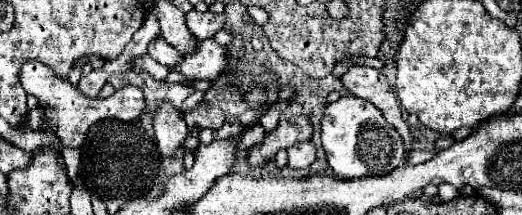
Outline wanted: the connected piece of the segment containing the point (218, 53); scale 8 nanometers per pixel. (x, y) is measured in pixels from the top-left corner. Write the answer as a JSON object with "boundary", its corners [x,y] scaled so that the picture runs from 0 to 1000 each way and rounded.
{"boundary":[[[412,186],[381,195],[374,242],[347,270],[347,288],[328,316],[328,335],[343,335],[362,372],[416,372],[435,316],[431,223],[420,214]]]}

